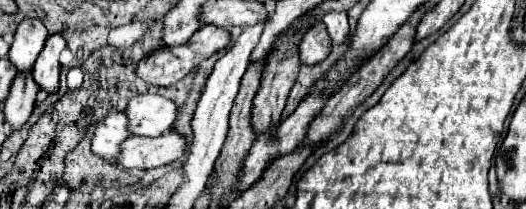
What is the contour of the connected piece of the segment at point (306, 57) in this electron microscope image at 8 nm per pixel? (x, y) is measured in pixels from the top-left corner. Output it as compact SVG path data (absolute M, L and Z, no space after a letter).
M322 21L312 25L304 33L300 47L298 47L300 59L304 65L316 65L316 63L324 61L328 57L330 49L332 49L332 41L330 41L330 35L328 35L326 25Z

